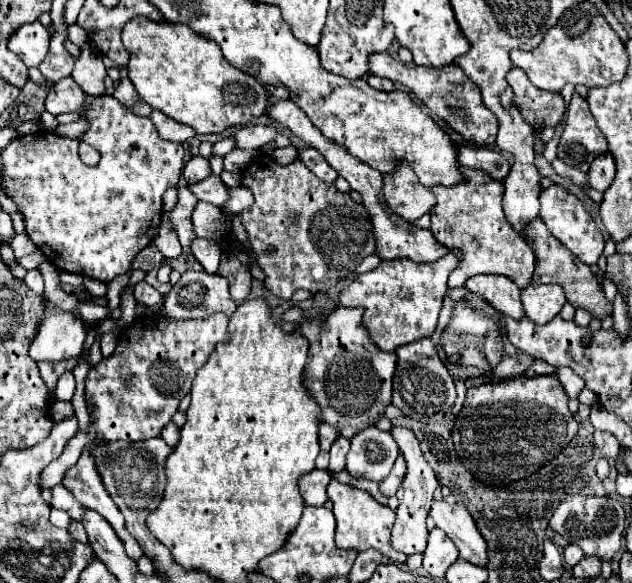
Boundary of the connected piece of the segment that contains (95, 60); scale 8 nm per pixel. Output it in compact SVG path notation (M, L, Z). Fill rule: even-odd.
M86 42L82 46L80 58L76 60L72 70L72 78L90 96L100 96L105 93L106 66L102 62L102 52L92 42Z

